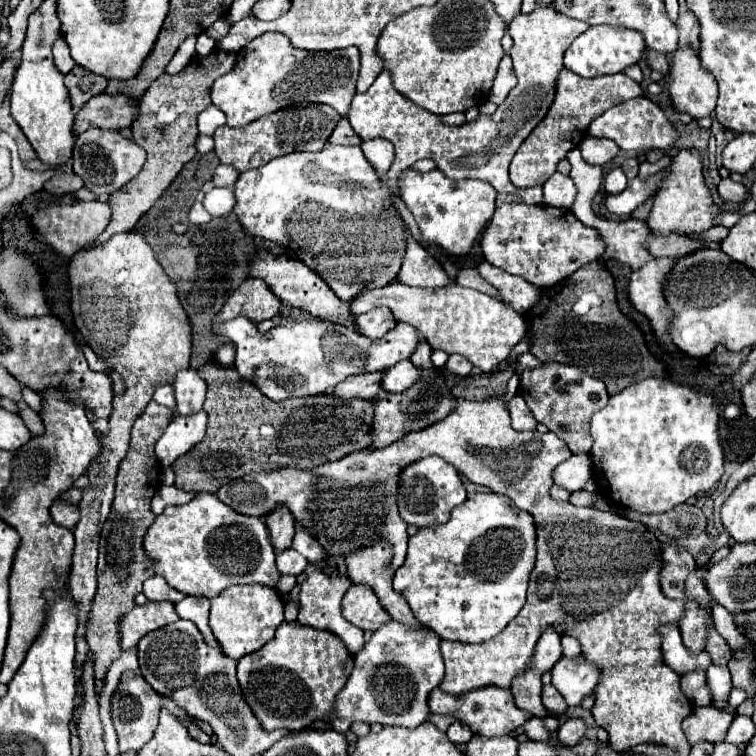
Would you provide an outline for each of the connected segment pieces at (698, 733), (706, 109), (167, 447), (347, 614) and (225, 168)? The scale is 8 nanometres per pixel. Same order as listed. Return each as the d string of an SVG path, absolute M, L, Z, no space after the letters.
M695 707L693 713L683 721L683 731L687 735L689 745L699 741L719 743L725 739L729 731L729 723L733 723L735 715L725 709L715 707Z
M685 45L683 49L675 49L669 55L669 95L673 101L675 111L679 113L687 113L693 119L701 119L701 117L709 117L715 111L715 103L717 103L717 81L713 81L711 73L707 73L701 67L701 59L695 53L695 49L691 45Z
M207 413L197 415L175 415L155 445L155 455L163 467L171 467L173 461L185 455L193 445L205 437Z
M351 585L347 589L343 597L343 617L363 631L375 631L389 621L387 611L367 585Z
M217 165L217 169L213 171L213 183L217 187L233 187L237 177L239 177L239 171L229 165Z

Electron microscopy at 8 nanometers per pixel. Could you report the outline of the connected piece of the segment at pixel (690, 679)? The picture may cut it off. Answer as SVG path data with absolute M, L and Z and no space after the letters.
M703 671L683 675L681 677L681 689L685 691L687 699L691 699L695 705L709 705L709 689L705 685Z

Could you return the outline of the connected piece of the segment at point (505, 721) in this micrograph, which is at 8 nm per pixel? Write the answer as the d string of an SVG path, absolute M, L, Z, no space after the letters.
M435 687L429 693L429 711L431 713L441 713L441 715L453 715L457 721L467 723L473 733L489 735L489 737L507 735L507 733L515 731L517 727L521 727L529 719L529 713L515 707L511 691L505 691L505 689L499 689L499 687L475 689L475 691L471 691L467 695L461 695L461 697L443 693L439 687Z

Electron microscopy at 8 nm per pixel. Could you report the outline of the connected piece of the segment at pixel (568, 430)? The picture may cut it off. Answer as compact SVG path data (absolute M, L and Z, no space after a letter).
M541 363L535 369L521 371L519 395L525 399L537 423L543 423L549 431L553 431L559 439L567 443L573 453L589 453L593 447L593 437L589 433L591 417L595 411L607 405L607 391L601 379L593 379L583 371L563 365L563 363Z

